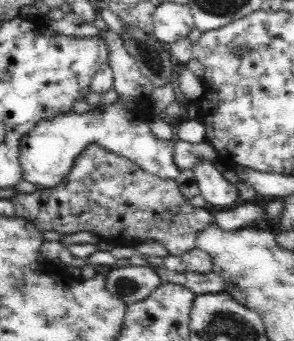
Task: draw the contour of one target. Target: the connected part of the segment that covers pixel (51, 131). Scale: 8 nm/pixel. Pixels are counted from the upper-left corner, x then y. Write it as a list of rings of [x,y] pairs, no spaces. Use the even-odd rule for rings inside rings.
[[[110,27],[98,29],[98,37],[106,44],[107,65],[111,68],[113,89],[120,96],[120,102],[101,105],[102,110],[98,114],[95,113],[97,108],[94,107],[82,114],[74,111],[61,112],[54,115],[54,118],[38,121],[37,125],[21,138],[18,154],[22,179],[33,183],[35,187],[42,189],[56,187],[70,173],[75,159],[92,143],[110,153],[129,159],[150,175],[162,179],[175,179],[180,173],[172,158],[175,143],[172,140],[158,139],[153,135],[146,121],[146,113],[142,109],[140,111],[134,109],[134,101],[142,97],[140,95],[142,89],[154,89],[155,86],[140,72],[134,58],[126,52],[122,40],[114,30]]]

